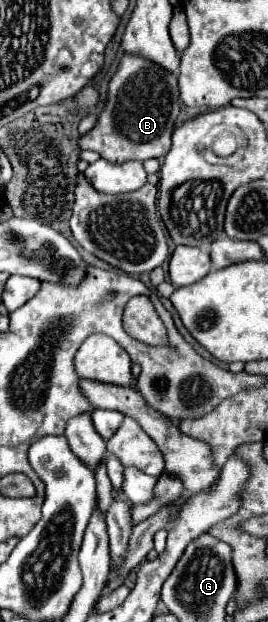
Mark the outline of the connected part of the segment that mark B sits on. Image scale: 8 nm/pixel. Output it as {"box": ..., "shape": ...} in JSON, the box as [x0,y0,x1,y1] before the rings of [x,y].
{"box":[78,53,180,163],"shape":[[[124,53],[116,73],[108,83],[106,105],[98,115],[96,125],[78,137],[80,149],[92,149],[112,163],[128,159],[162,159],[170,149],[170,137],[180,113],[178,79],[168,69],[132,53]]]}

